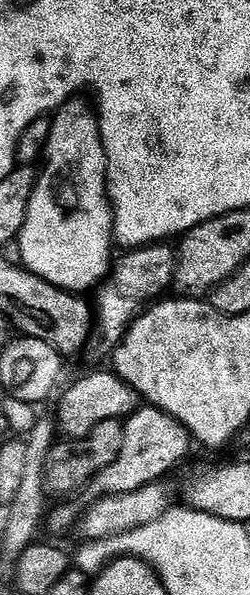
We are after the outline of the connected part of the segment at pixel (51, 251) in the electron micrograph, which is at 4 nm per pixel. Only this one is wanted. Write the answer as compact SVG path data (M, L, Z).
M72 99L65 104L60 105L51 117L51 134L47 140L47 150L43 152L41 158L41 166L38 170L35 186L33 187L33 195L29 199L29 207L27 208L27 218L21 227L17 238L17 246L19 245L19 257L24 269L28 269L30 273L36 273L41 279L45 279L49 283L53 283L58 289L67 289L70 293L80 295L86 294L86 289L94 290L110 274L113 268L113 256L111 257L111 249L113 250L113 234L115 232L115 217L111 213L111 198L107 195L107 160L105 159L105 147L103 140L99 134L99 119L94 108L91 109L85 102L79 101L83 99Z

